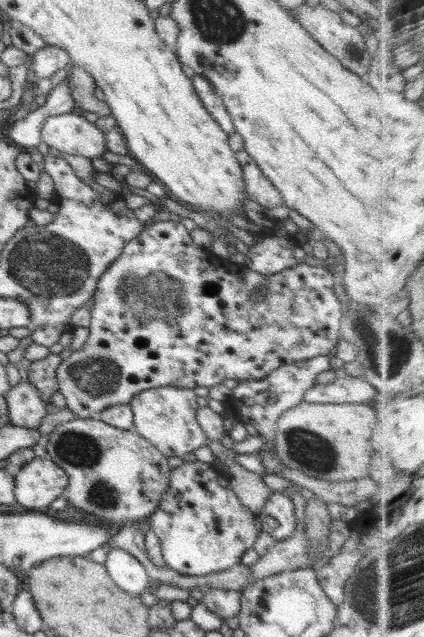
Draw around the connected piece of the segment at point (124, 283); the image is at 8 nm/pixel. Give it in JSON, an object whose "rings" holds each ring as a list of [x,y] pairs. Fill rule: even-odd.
{"rings":[[[172,220],[159,221],[142,229],[140,234],[123,246],[120,256],[100,276],[94,292],[94,304],[91,306],[90,334],[82,349],[73,352],[68,359],[62,360],[56,369],[57,383],[66,400],[66,407],[76,414],[77,418],[91,418],[96,412],[116,404],[129,404],[140,391],[158,387],[182,387],[194,389],[196,386],[214,386],[222,384],[226,378],[232,380],[258,380],[276,370],[283,364],[308,360],[315,356],[332,355],[339,341],[340,323],[343,317],[345,301],[334,293],[335,280],[332,271],[323,265],[297,263],[296,267],[284,269],[265,277],[250,270],[240,259],[223,259],[215,255],[211,249],[202,248],[192,241],[190,233],[182,223]],[[259,285],[266,285],[265,297],[261,301],[251,301],[250,295]]]}

